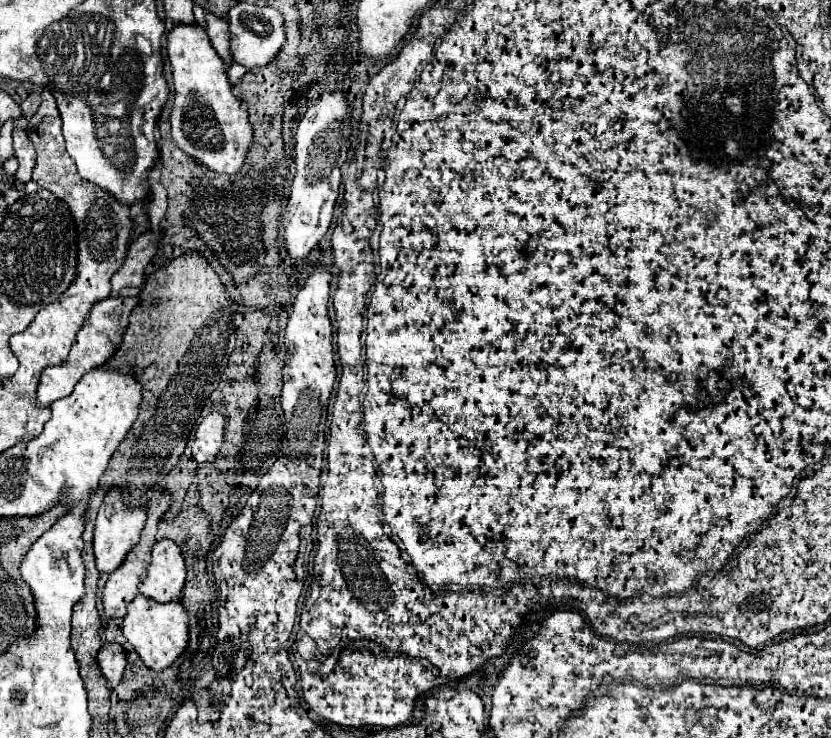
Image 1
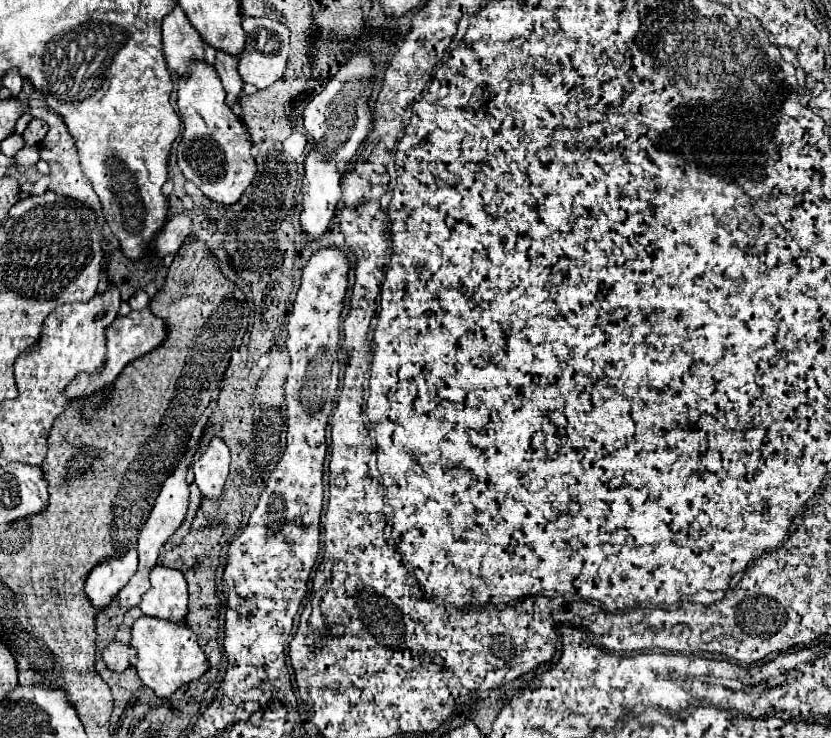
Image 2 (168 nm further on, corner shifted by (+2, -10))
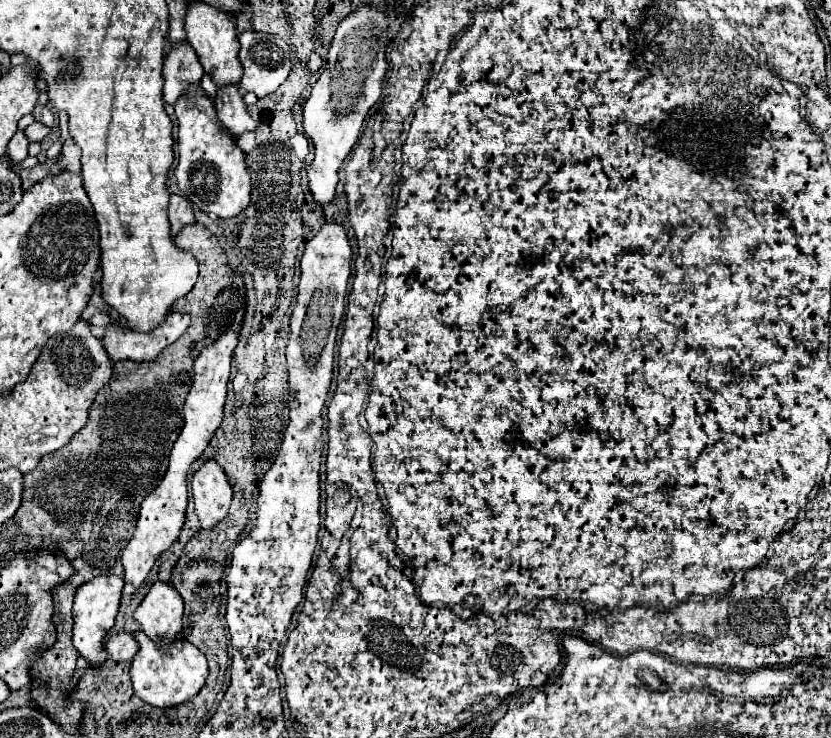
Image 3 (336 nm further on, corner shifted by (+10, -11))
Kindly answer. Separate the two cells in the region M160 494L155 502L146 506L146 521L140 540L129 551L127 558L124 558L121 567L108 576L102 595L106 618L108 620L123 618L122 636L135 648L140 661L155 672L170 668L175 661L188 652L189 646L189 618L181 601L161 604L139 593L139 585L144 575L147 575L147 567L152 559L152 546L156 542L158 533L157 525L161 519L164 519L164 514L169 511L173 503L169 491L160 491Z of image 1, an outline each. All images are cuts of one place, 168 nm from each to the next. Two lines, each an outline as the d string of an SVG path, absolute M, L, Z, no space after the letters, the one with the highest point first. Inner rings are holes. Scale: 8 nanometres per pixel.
M160 491L160 494L155 502L151 502L151 504L146 506L146 521L143 531L141 531L139 542L129 551L129 555L127 555L127 558L124 558L121 567L117 568L115 572L108 576L102 595L104 615L106 615L108 620L115 618L121 619L127 615L128 602L132 602L133 598L137 596L139 585L143 581L144 575L147 575L147 567L152 559L152 546L156 542L156 535L158 533L157 525L161 522L161 519L164 519L164 514L169 511L173 503L169 491Z
M137 593L133 601L128 602L127 615L122 622L122 636L135 648L140 661L152 671L161 672L170 668L188 652L189 618L181 601L161 604Z

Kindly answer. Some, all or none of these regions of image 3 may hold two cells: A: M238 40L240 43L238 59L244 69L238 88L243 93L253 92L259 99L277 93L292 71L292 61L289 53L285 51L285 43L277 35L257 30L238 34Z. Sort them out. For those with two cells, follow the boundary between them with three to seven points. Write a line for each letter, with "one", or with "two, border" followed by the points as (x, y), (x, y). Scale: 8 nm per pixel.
A: one

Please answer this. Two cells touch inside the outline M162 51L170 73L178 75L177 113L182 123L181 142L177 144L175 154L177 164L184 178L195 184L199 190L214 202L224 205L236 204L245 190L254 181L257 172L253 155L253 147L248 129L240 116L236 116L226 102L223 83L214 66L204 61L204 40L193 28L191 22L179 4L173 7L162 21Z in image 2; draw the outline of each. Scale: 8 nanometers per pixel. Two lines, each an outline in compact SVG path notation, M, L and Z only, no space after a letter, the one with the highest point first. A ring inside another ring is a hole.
M179 4L162 21L162 51L170 73L186 72L191 61L204 61L204 40Z
M191 61L185 73L178 75L177 113L182 123L181 142L177 144L175 154L177 164L184 178L195 184L199 190L214 202L224 205L236 204L245 190L254 181L257 172L253 147L248 129L240 116L236 116L226 102L223 83L214 66L206 61Z

